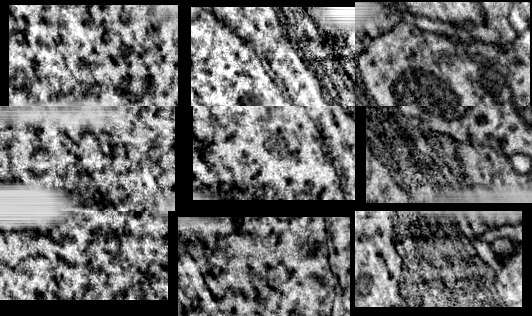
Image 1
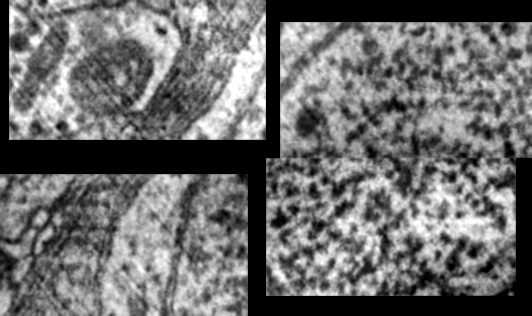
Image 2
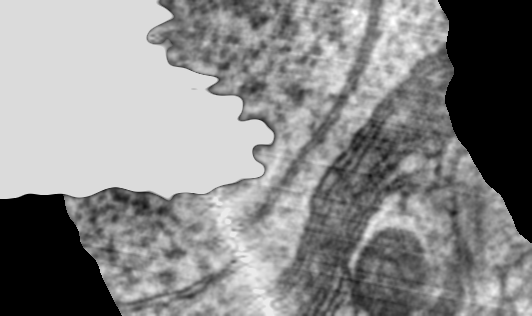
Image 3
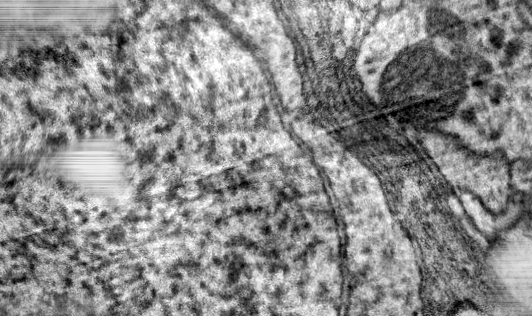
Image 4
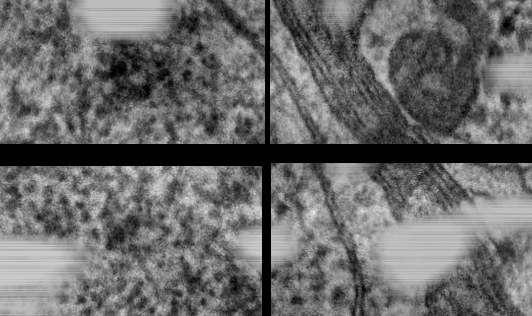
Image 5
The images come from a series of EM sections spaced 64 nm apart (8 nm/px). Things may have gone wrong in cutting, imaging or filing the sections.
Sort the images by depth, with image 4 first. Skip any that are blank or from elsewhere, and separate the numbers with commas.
4, 5, 3, 2, 1

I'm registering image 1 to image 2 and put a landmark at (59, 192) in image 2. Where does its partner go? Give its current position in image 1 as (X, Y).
(465, 169)

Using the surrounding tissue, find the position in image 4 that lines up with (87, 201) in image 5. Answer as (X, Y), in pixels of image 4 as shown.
(85, 207)

